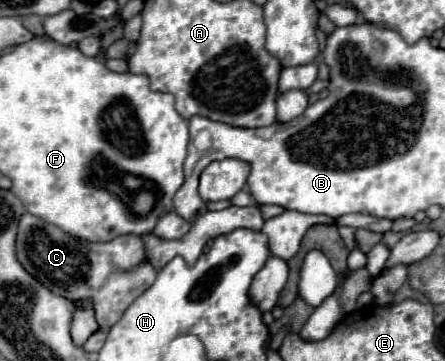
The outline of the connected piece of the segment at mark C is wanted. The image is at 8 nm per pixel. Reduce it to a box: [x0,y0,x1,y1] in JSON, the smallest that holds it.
[16,214,156,330]

